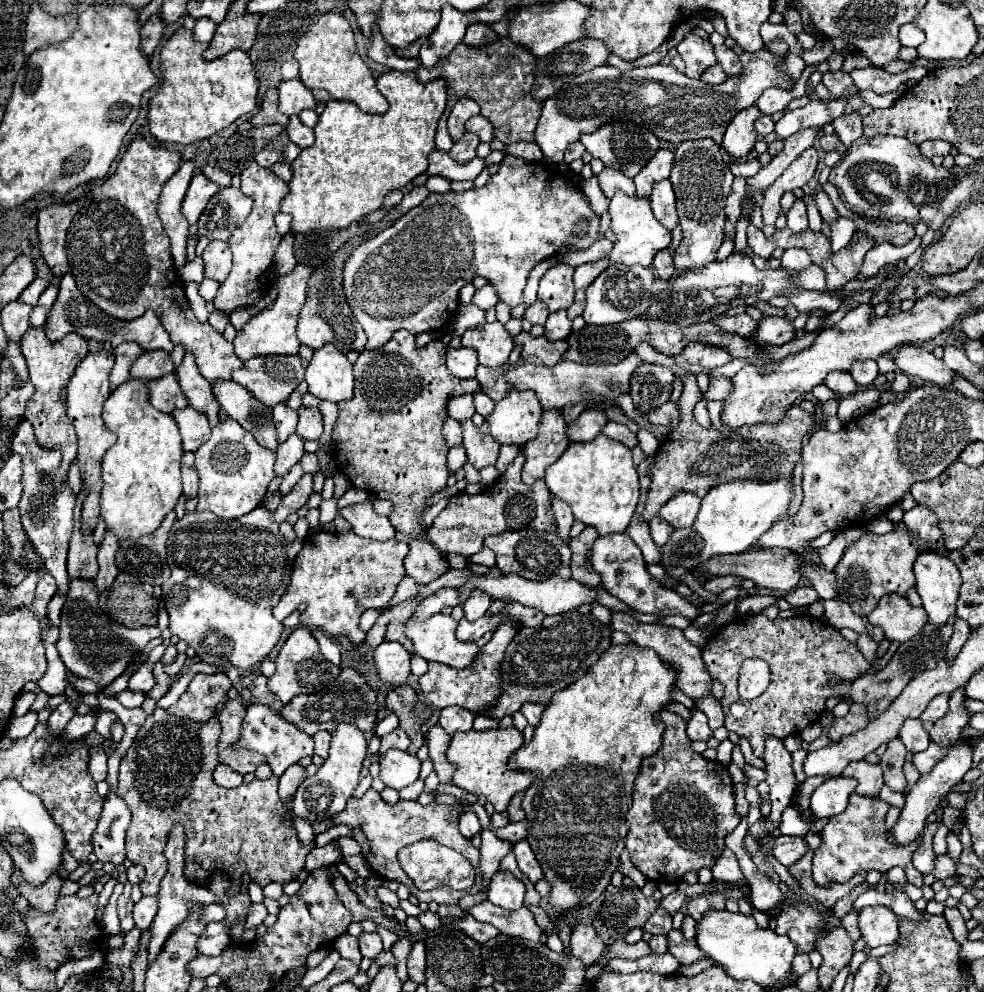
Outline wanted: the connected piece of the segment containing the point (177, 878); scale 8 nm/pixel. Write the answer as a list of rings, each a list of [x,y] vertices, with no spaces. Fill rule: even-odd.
[[[178,823],[172,833],[170,833],[170,839],[168,839],[168,845],[164,849],[164,855],[168,859],[168,873],[166,877],[160,881],[160,891],[158,891],[158,913],[154,917],[154,923],[150,927],[150,941],[148,941],[148,965],[156,959],[156,955],[162,951],[166,939],[172,935],[172,931],[188,917],[188,913],[192,911],[192,907],[200,905],[210,905],[214,903],[216,899],[215,895],[205,887],[194,887],[192,883],[188,883],[184,879],[184,829],[182,825]]]

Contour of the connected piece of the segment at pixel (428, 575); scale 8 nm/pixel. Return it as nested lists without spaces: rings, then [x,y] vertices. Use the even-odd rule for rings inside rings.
[[[414,537],[410,541],[410,553],[404,559],[404,567],[412,579],[418,583],[428,583],[436,577],[442,577],[450,569],[450,563],[444,553],[430,545],[430,541],[424,537]]]

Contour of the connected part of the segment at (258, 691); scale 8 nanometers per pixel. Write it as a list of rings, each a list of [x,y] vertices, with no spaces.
[[[258,675],[258,677],[248,685],[248,689],[250,689],[252,695],[254,695],[254,703],[268,705],[272,711],[278,711],[278,713],[280,713],[280,709],[282,709],[284,705],[282,705],[282,701],[280,701],[272,691],[268,691],[266,683],[268,683],[268,679],[266,679],[264,675]]]

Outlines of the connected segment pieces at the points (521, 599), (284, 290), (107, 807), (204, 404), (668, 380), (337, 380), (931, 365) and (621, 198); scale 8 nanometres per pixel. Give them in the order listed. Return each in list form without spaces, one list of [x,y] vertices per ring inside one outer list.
[[[470,573],[468,575],[468,581],[458,587],[458,595],[460,595],[460,605],[470,597],[470,593],[474,589],[480,589],[484,593],[488,593],[492,599],[502,599],[502,601],[510,601],[510,603],[522,603],[526,607],[534,607],[534,609],[540,609],[544,615],[560,615],[560,613],[566,613],[566,611],[572,611],[580,605],[590,605],[596,601],[596,587],[588,587],[588,585],[582,585],[574,579],[560,579],[560,577],[550,577],[548,581],[530,581],[530,579],[524,579],[516,573],[508,573],[508,575],[498,575],[498,577],[492,577],[490,573],[484,573],[484,575],[474,575]]]
[[[298,267],[290,273],[290,275],[282,275],[276,281],[276,289],[278,289],[278,297],[274,301],[274,305],[270,309],[260,311],[256,317],[252,317],[236,335],[234,339],[234,347],[236,347],[236,355],[242,361],[248,361],[252,357],[258,355],[296,355],[300,341],[296,337],[296,321],[298,321],[298,313],[306,301],[306,283],[312,275],[312,267]]]
[[[108,793],[102,809],[102,817],[98,821],[94,833],[94,855],[100,863],[122,863],[126,859],[126,829],[130,825],[130,809],[116,795]]]
[[[190,353],[184,355],[184,361],[176,369],[176,375],[180,379],[180,387],[182,387],[184,397],[188,399],[188,405],[192,409],[204,413],[208,417],[208,421],[210,421],[210,427],[216,427],[218,421],[220,421],[218,419],[220,405],[214,401],[210,383],[198,373],[196,363],[194,363],[194,357]]]
[[[652,363],[640,365],[630,385],[630,395],[634,399],[636,409],[648,413],[650,409],[656,409],[658,405],[666,403],[672,393],[672,381],[674,373],[668,367]]]
[[[332,343],[314,351],[310,365],[306,367],[308,391],[322,401],[348,401],[354,391],[352,363]]]
[[[902,345],[894,355],[896,367],[912,377],[920,377],[924,381],[932,381],[938,387],[946,387],[952,381],[952,371],[944,365],[944,361],[936,359],[930,351],[916,345]]]
[[[616,191],[616,195],[610,201],[610,215],[612,215],[612,231],[616,233],[618,241],[614,243],[614,249],[610,253],[612,263],[624,263],[624,265],[642,265],[650,267],[654,261],[654,255],[672,243],[672,235],[666,227],[662,227],[652,209],[648,197],[628,197],[622,191]]]

